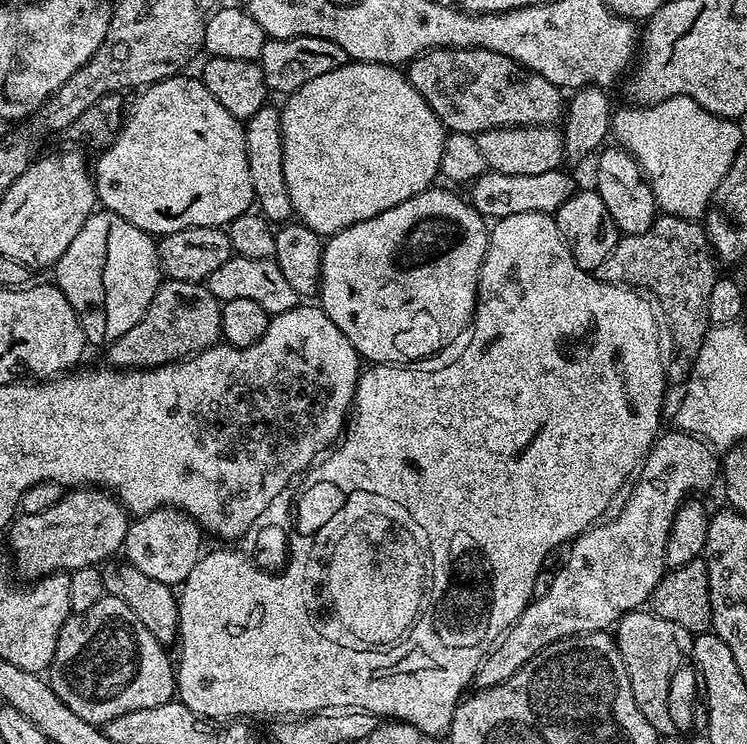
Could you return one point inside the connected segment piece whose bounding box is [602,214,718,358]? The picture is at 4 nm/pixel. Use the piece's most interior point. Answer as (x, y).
(673, 260)

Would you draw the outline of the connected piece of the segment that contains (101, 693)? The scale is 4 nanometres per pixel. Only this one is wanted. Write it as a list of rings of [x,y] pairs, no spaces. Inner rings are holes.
[[[106,594],[98,602],[94,602],[94,606],[90,606],[90,610],[73,612],[68,617],[68,621],[58,634],[58,646],[54,650],[52,667],[47,669],[46,679],[51,684],[54,694],[58,694],[58,698],[62,698],[62,702],[66,702],[66,706],[70,706],[70,710],[74,710],[74,714],[78,714],[78,718],[97,726],[103,726],[122,714],[130,714],[132,710],[150,710],[150,706],[162,706],[177,695],[178,685],[174,671],[174,660],[173,657],[171,660],[164,652],[167,652],[165,645],[160,644],[158,638],[154,638],[154,634],[150,634],[150,630],[146,630],[146,626],[142,626],[141,620],[134,615],[134,610],[130,610],[130,606],[126,606],[126,602],[122,602],[122,598],[114,598]]]

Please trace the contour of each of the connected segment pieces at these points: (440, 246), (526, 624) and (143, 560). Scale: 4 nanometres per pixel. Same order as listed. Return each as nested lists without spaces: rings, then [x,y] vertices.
[[[433,186],[406,198],[390,210],[382,210],[366,222],[346,226],[323,241],[319,307],[350,338],[354,350],[372,364],[412,366],[448,348],[465,335],[476,310],[476,291],[490,228],[485,217],[467,199]]]
[[[665,431],[648,452],[638,469],[637,484],[631,485],[632,493],[630,488],[623,497],[624,505],[623,500],[619,505],[620,513],[571,541],[572,553],[553,578],[548,593],[537,595],[527,604],[523,614],[485,656],[476,672],[477,689],[506,682],[546,646],[568,636],[611,629],[625,614],[643,609],[651,601],[652,592],[666,571],[666,542],[674,514],[689,494],[700,494],[715,480],[717,483],[722,468],[717,453],[703,440],[689,432],[671,431]]]
[[[156,508],[150,514],[129,523],[122,556],[149,578],[158,578],[158,582],[163,584],[180,586],[201,558],[200,536],[200,525],[179,508]]]

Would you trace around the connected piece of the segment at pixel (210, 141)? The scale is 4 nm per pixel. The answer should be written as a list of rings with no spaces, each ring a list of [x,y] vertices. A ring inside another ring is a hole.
[[[189,74],[178,76],[168,76],[156,84],[149,84],[147,88],[139,93],[136,105],[131,105],[127,113],[124,126],[120,129],[118,138],[109,148],[103,149],[100,156],[94,160],[94,179],[96,182],[96,198],[99,207],[106,212],[118,214],[118,218],[126,218],[126,222],[134,222],[142,231],[151,234],[153,237],[169,236],[178,230],[187,228],[218,228],[231,224],[234,218],[238,218],[243,212],[249,211],[253,207],[255,194],[254,187],[251,186],[249,163],[246,154],[246,138],[244,137],[245,125],[236,120],[230,114],[230,110],[225,110],[206,90],[203,79],[196,80]]]

